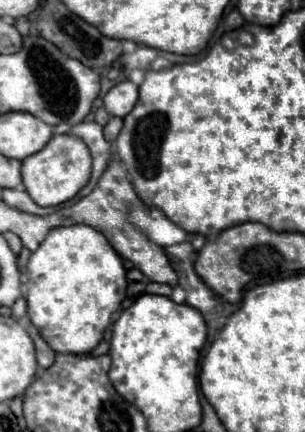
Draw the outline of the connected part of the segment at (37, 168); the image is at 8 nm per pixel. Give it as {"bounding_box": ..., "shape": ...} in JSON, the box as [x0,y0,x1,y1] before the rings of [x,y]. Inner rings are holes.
{"bounding_box":[22,134,92,206],"shape":[[[56,134],[40,152],[22,160],[22,182],[38,206],[58,206],[72,200],[90,180],[92,156],[88,146],[76,136]]]}

